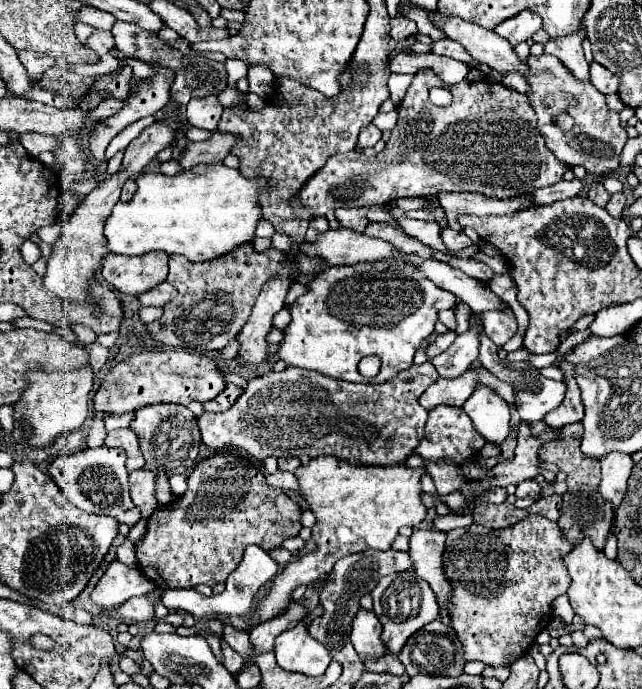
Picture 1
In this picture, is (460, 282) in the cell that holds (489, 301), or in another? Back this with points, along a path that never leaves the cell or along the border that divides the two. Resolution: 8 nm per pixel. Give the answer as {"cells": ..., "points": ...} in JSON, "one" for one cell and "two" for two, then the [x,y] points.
{"cells":"one","points":[[474,296]]}

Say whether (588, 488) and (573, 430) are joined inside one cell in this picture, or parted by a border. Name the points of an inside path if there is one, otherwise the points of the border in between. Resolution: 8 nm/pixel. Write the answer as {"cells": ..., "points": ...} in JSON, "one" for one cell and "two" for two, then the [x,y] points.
{"cells":"one","points":[[566,462]]}

